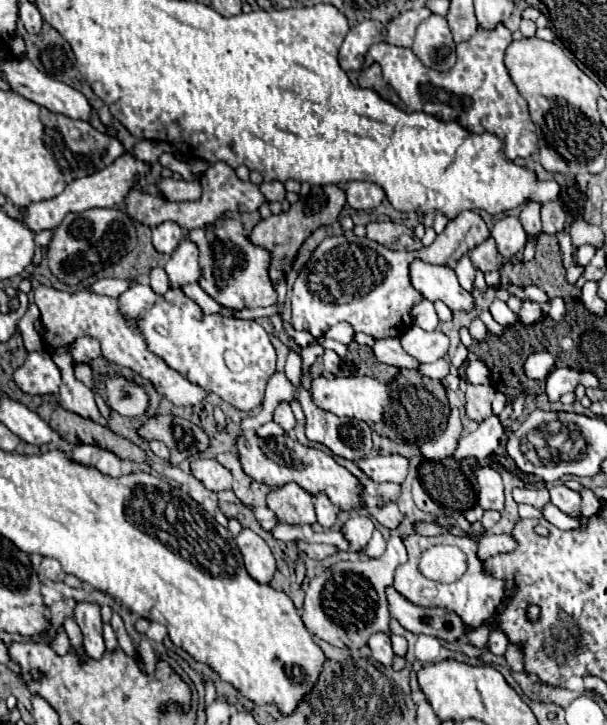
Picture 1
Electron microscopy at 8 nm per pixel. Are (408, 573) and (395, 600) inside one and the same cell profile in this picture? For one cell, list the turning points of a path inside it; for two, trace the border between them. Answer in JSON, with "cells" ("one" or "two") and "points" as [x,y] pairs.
{"cells":"two","points":[[393,586],[410,603],[420,607],[444,608],[448,611],[453,611],[462,618],[465,626],[471,627]]}

